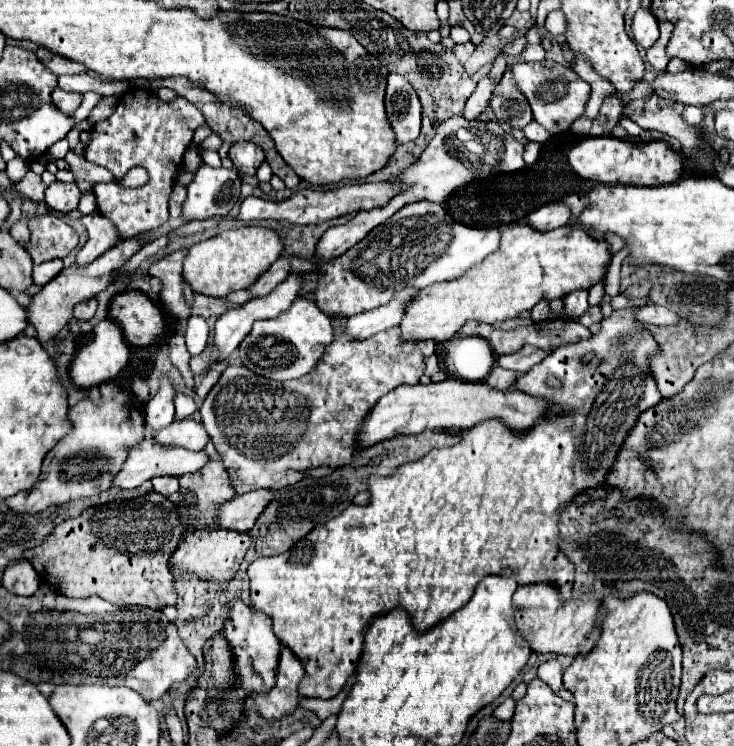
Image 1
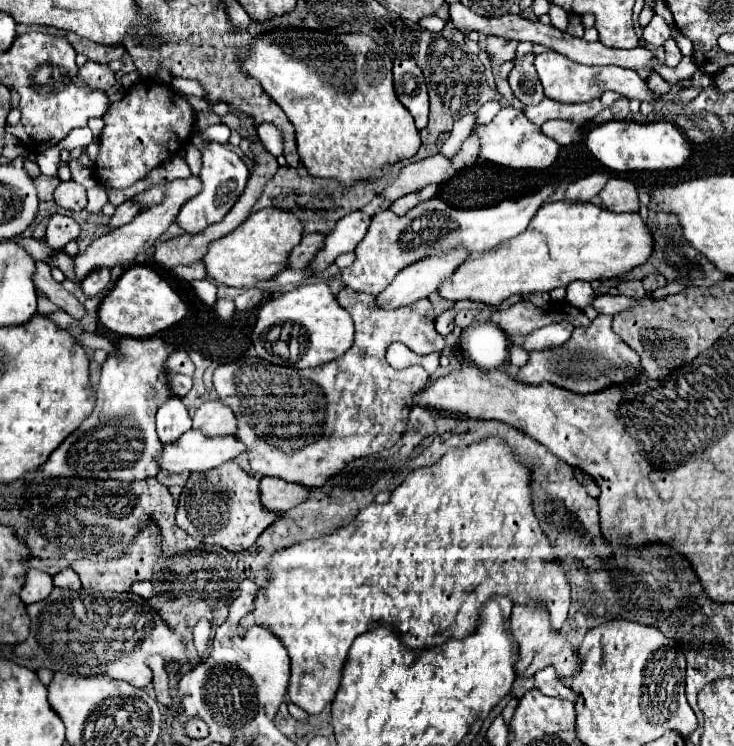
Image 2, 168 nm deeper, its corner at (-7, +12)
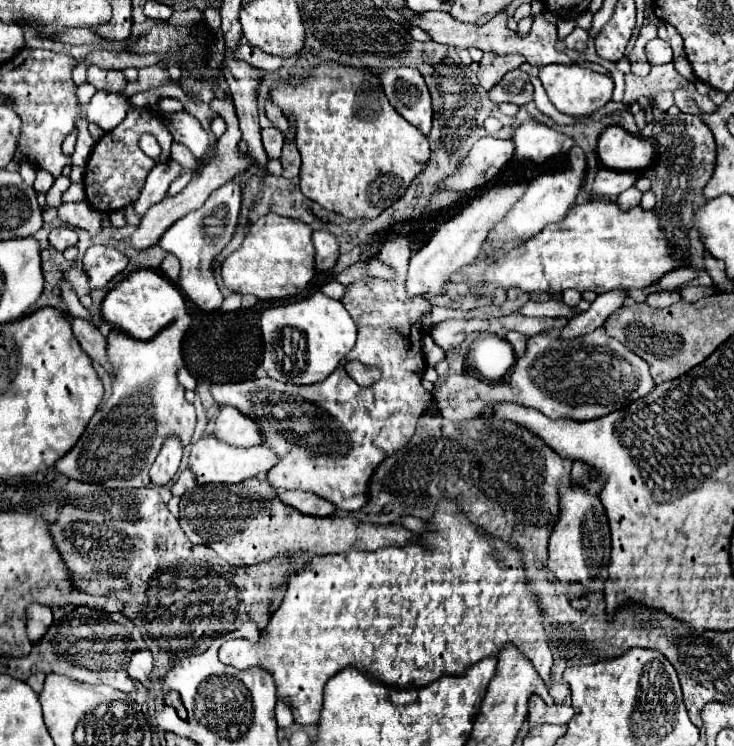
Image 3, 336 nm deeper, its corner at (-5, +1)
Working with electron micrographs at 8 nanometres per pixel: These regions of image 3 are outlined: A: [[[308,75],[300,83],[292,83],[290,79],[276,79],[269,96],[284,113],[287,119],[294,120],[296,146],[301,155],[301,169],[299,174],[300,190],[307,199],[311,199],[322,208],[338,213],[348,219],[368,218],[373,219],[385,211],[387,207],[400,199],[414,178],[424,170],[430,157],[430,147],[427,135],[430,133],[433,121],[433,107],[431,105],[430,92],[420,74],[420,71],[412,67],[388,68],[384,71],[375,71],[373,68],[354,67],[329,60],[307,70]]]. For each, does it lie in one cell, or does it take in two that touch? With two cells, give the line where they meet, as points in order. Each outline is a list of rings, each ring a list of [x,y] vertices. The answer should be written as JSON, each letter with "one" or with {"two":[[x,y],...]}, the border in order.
{"A":{"two":[[379,71],[382,90],[387,100],[426,136]]}}

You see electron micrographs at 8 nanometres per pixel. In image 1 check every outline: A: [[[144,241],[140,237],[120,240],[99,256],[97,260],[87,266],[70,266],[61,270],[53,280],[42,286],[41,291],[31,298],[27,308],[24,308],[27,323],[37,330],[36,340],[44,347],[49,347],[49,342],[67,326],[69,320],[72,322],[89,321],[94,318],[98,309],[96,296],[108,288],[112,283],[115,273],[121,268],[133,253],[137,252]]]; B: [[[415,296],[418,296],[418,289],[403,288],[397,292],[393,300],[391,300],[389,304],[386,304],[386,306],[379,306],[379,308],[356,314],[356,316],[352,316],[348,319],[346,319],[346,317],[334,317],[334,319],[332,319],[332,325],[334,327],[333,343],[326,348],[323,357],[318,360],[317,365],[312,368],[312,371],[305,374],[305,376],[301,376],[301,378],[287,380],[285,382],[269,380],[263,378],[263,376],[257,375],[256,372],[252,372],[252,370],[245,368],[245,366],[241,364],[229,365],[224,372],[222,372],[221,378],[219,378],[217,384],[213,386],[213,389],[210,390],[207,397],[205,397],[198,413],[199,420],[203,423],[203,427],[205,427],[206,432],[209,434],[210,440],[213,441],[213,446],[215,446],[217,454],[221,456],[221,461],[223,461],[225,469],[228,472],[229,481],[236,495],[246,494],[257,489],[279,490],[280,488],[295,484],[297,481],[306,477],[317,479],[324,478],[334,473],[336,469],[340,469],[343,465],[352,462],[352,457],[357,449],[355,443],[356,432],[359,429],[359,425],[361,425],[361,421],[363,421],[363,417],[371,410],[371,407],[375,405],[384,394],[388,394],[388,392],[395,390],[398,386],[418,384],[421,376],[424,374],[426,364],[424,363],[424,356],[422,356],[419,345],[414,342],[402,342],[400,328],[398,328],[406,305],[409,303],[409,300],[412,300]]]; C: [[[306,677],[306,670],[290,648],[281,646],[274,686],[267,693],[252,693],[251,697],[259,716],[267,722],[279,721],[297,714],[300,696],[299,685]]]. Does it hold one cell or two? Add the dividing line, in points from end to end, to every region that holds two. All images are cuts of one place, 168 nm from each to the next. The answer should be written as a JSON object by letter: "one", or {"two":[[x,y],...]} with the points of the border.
{"A":{"two":[[95,298],[91,297],[80,301],[71,311],[74,319]]},"B":{"two":[[346,319],[342,330],[353,339],[364,339],[389,327],[397,326]]},"C":"one"}

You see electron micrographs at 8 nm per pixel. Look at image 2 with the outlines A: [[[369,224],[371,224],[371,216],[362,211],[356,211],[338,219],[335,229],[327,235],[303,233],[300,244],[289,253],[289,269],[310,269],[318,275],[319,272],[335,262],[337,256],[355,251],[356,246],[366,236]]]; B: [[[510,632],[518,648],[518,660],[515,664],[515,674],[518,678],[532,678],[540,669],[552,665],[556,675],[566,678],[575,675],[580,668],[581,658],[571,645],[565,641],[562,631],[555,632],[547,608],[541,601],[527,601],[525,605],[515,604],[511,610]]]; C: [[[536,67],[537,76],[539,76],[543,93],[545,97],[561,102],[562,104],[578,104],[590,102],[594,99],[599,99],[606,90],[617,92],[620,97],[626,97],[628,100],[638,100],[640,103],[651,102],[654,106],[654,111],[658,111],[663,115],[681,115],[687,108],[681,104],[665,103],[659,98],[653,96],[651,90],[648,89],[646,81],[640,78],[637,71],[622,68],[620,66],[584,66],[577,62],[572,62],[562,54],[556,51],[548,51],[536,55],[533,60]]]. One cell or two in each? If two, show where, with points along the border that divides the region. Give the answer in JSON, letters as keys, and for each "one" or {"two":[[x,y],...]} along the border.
{"A":{"two":[[325,235],[323,246],[316,253],[307,268]]},"B":"one","C":"one"}

